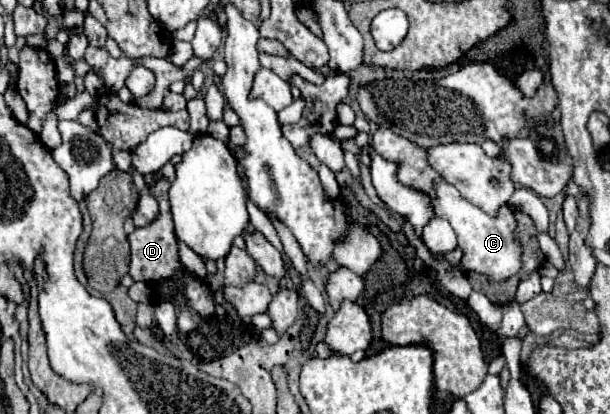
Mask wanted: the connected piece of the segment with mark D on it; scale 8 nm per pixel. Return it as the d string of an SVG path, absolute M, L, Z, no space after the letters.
M166 164L162 170L164 180L156 182L150 192L156 196L156 200L160 202L160 216L154 224L146 226L146 228L136 228L130 236L130 250L132 250L132 258L130 258L130 276L132 280L162 280L162 278L174 278L180 270L180 258L178 258L178 246L176 246L176 234L174 234L174 222L172 222L172 214L170 214L170 202L168 202L168 188L174 180L174 164Z

